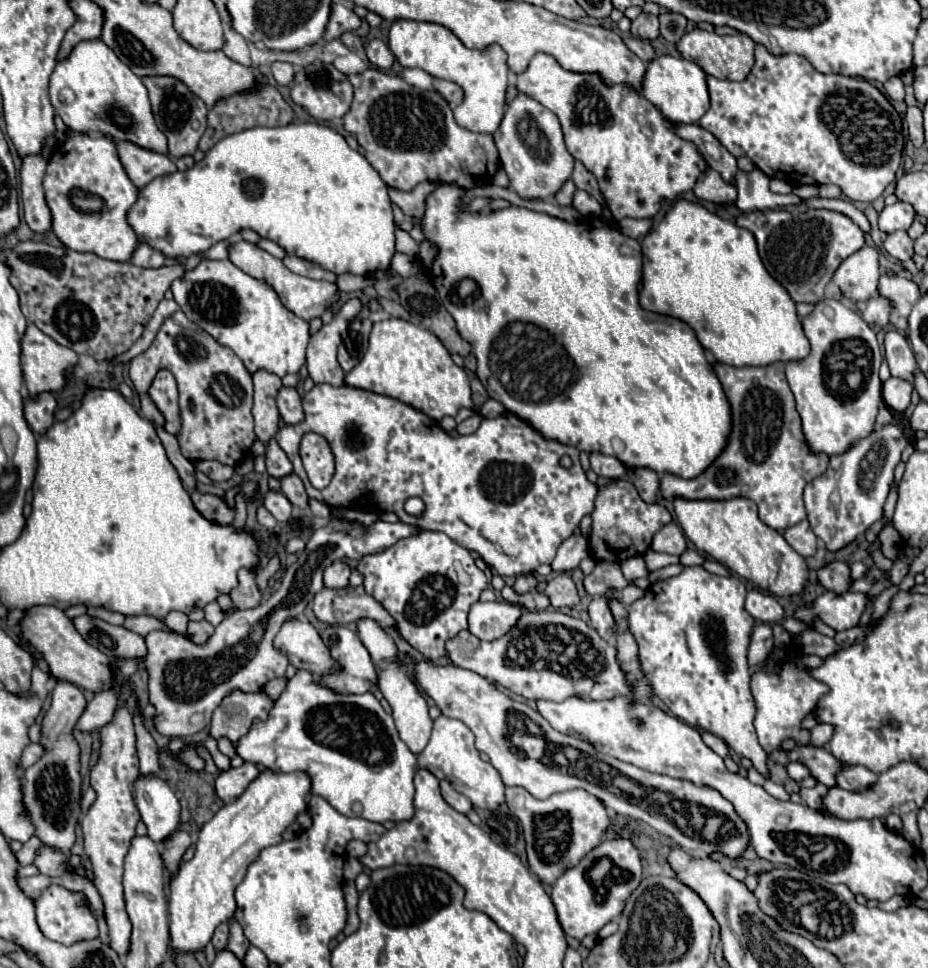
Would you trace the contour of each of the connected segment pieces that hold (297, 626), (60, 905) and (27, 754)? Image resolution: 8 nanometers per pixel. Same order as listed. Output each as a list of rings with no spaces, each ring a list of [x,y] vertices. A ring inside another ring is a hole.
[[[306,619],[286,621],[274,639],[274,647],[284,653],[296,669],[310,671],[314,677],[342,671],[342,665],[330,655],[322,637]]]
[[[50,885],[40,895],[34,897],[38,927],[42,929],[42,933],[48,939],[64,943],[64,945],[72,945],[74,941],[96,937],[98,935],[98,925],[96,925],[96,919],[92,915],[92,911],[88,907],[84,907],[84,901],[86,901],[86,897],[82,893],[68,891],[60,885]]]
[[[30,743],[22,753],[22,769],[32,767],[44,753],[46,753],[46,747],[42,743]]]

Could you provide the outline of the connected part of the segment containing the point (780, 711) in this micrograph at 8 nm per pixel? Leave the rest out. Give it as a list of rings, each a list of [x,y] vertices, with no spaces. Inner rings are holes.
[[[786,655],[772,671],[766,671],[766,663],[758,667],[758,671],[752,675],[752,697],[756,703],[756,717],[754,717],[754,727],[758,733],[760,745],[772,753],[780,747],[780,743],[786,737],[792,737],[798,745],[804,745],[810,737],[810,731],[802,731],[800,723],[806,715],[812,713],[816,707],[818,697],[828,693],[828,687],[808,675],[806,669],[794,667],[794,657],[796,655]]]

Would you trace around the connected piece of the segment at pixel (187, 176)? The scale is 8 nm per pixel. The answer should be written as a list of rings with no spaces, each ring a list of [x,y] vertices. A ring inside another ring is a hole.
[[[320,123],[254,127],[224,137],[192,169],[156,177],[146,185],[128,213],[128,223],[142,243],[174,259],[204,253],[214,243],[230,239],[246,227],[278,243],[288,255],[310,259],[336,275],[366,275],[386,269],[396,253],[392,203],[380,173],[364,155],[350,149],[340,133]]]

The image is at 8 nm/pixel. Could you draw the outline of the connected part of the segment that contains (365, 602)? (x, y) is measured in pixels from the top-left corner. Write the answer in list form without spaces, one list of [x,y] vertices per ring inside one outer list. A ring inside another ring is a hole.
[[[346,587],[346,589],[322,589],[314,597],[314,613],[320,621],[328,625],[348,625],[362,617],[370,617],[378,621],[382,627],[392,627],[394,619],[374,601],[374,597],[366,595],[362,587]]]

